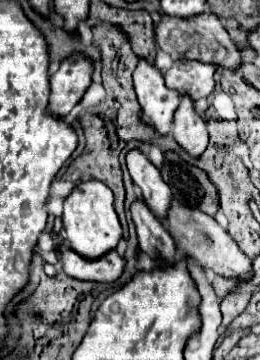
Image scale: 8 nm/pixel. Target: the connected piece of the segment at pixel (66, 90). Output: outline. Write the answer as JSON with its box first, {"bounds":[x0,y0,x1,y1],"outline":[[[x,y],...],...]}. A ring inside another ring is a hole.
{"bounds":[51,52,93,116],"outline":[[[81,52],[71,54],[59,64],[59,70],[51,76],[51,106],[55,116],[67,116],[71,108],[83,98],[91,84],[93,60]]]}

